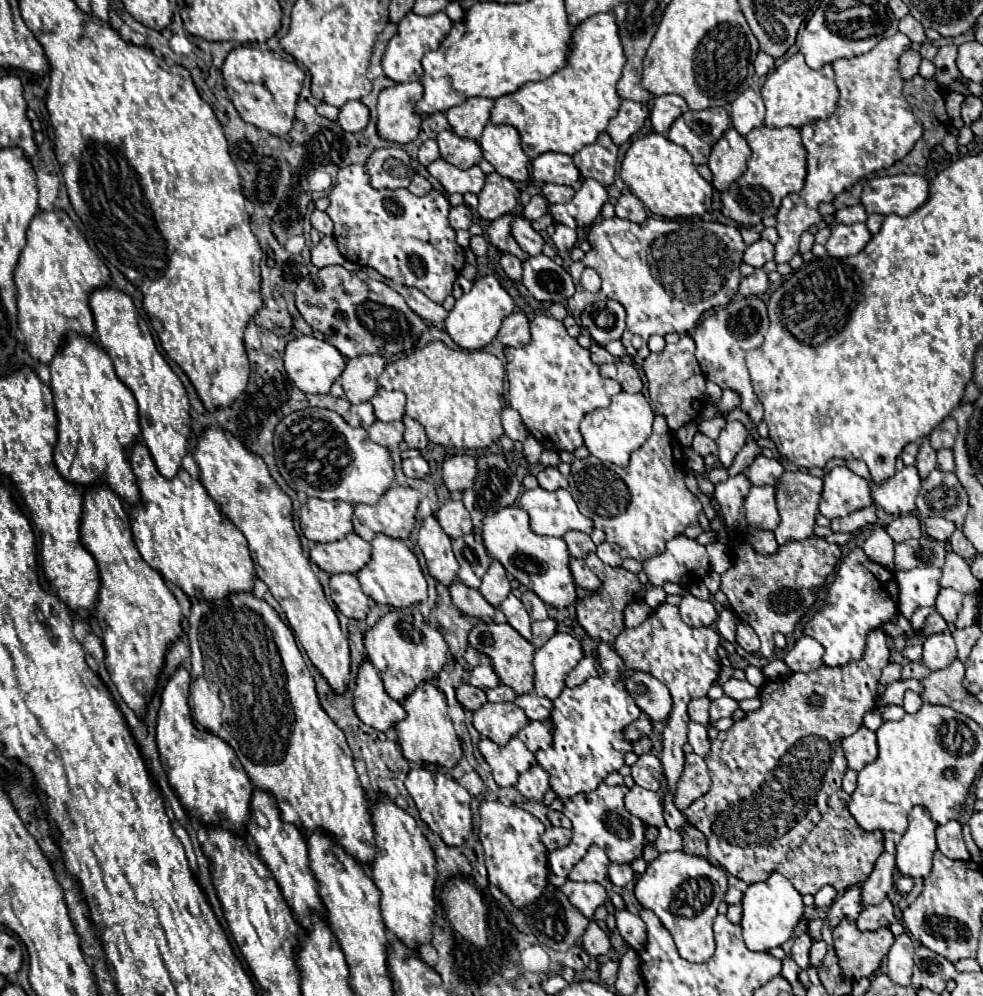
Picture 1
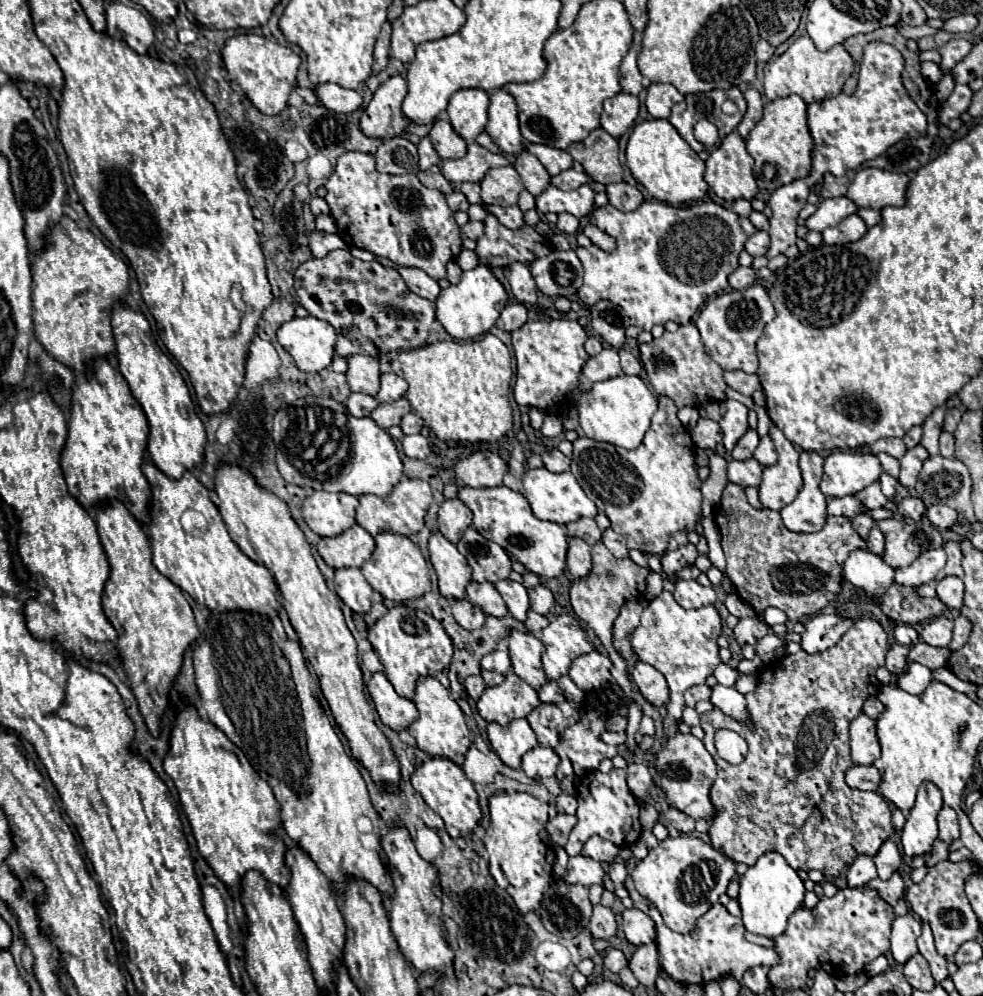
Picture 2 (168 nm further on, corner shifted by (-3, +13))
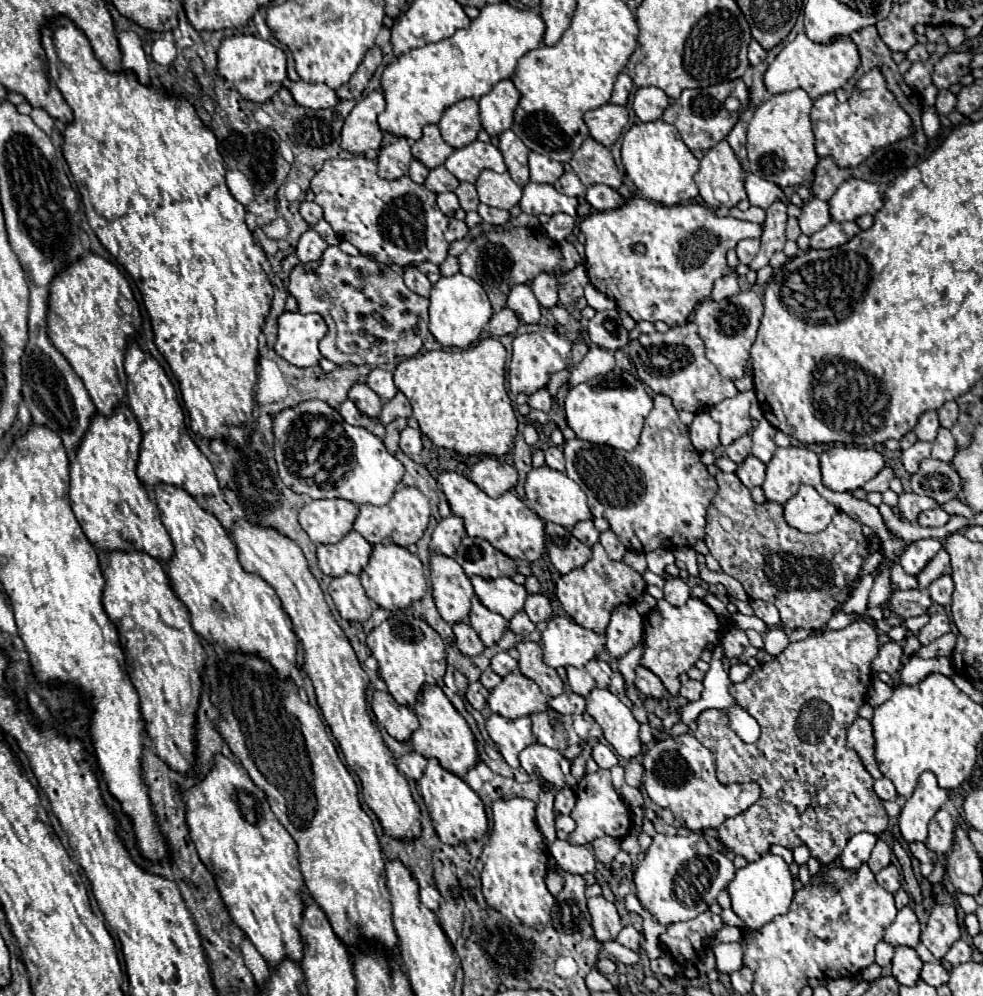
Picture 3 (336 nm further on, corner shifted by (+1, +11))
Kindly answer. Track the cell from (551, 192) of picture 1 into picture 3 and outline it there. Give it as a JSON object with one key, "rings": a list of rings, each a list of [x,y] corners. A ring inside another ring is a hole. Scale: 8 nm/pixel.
{"rings":[[[568,172],[568,174],[562,174],[558,178],[558,182],[554,184],[554,188],[566,196],[574,196],[574,198],[580,198],[586,194],[586,186],[578,180],[578,176],[574,172]]]}

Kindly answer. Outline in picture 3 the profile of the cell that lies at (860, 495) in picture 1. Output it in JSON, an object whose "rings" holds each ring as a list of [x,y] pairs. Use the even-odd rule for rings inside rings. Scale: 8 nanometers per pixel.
{"rings":[[[832,446],[820,454],[822,482],[836,492],[862,488],[884,468],[884,458],[874,448]]]}

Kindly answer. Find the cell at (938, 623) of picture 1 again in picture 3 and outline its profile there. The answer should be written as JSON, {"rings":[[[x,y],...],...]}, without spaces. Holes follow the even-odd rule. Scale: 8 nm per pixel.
{"rings":[[[896,590],[892,592],[892,612],[908,618],[908,616],[920,616],[926,614],[932,606],[932,598],[922,590]]]}

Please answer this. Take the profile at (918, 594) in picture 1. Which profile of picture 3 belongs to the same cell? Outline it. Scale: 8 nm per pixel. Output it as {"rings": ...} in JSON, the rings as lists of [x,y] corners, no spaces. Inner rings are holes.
{"rings":[[[926,538],[926,540],[916,540],[916,542],[910,542],[902,556],[900,556],[900,564],[904,568],[906,574],[912,574],[916,576],[930,560],[932,556],[942,548],[942,542],[936,540],[936,538]]]}

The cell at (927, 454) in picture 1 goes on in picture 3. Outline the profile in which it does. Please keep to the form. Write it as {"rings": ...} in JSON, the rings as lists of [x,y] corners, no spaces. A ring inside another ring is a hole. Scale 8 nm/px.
{"rings":[[[928,410],[920,416],[914,432],[920,440],[926,440],[926,442],[934,442],[936,440],[936,432],[938,432],[940,424],[938,424],[938,412],[936,410]]]}

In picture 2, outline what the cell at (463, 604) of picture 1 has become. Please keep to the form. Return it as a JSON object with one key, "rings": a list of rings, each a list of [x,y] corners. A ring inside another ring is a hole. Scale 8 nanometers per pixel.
{"rings":[[[462,598],[462,602],[452,602],[452,614],[466,630],[476,630],[486,620],[486,614],[482,614],[482,610],[478,610],[478,606],[474,606],[468,598]]]}

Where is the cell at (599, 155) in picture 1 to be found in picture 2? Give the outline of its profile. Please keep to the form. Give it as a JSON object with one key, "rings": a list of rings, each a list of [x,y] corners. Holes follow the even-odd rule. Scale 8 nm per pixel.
{"rings":[[[596,128],[582,142],[574,142],[568,152],[576,162],[584,166],[586,174],[594,182],[622,182],[624,168],[618,160],[618,140],[606,130]]]}

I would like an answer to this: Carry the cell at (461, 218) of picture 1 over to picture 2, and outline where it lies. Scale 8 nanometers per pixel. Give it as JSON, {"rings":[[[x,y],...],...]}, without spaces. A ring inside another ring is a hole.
{"rings":[[[452,192],[452,194],[446,196],[446,200],[448,200],[450,210],[454,210],[454,212],[458,212],[458,210],[466,212],[470,208],[470,204],[468,204],[468,200],[466,200],[466,196],[462,192]]]}

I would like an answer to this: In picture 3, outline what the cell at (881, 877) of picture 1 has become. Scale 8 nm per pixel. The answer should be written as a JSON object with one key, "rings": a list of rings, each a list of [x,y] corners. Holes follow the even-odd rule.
{"rings":[[[878,838],[876,846],[874,846],[872,854],[870,854],[868,866],[870,866],[870,870],[872,870],[874,874],[878,874],[878,872],[880,872],[882,868],[886,868],[890,862],[892,862],[892,850],[890,850],[890,846],[888,846],[882,838]]]}

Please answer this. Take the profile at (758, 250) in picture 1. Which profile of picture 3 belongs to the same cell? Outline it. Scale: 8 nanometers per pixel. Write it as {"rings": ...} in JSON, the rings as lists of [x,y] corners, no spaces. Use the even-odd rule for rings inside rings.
{"rings":[[[740,240],[738,246],[736,246],[738,260],[742,264],[750,264],[750,260],[756,256],[758,248],[760,248],[760,240]]]}

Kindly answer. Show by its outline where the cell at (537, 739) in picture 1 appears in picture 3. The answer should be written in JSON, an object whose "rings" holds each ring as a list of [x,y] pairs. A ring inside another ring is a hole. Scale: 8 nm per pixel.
{"rings":[[[540,712],[540,714],[532,714],[532,732],[536,736],[536,742],[550,746],[550,748],[558,748],[558,742],[554,738],[554,726],[550,720],[548,712]]]}

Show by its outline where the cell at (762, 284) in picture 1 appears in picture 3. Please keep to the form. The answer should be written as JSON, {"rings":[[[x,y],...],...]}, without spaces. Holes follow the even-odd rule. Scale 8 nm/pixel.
{"rings":[[[732,272],[732,274],[728,274],[728,276],[722,276],[722,278],[718,278],[718,280],[714,282],[714,288],[712,288],[712,294],[710,294],[710,298],[718,302],[718,300],[730,298],[730,296],[734,296],[734,294],[738,294],[738,292],[740,292],[738,278],[736,278],[736,274]]]}

